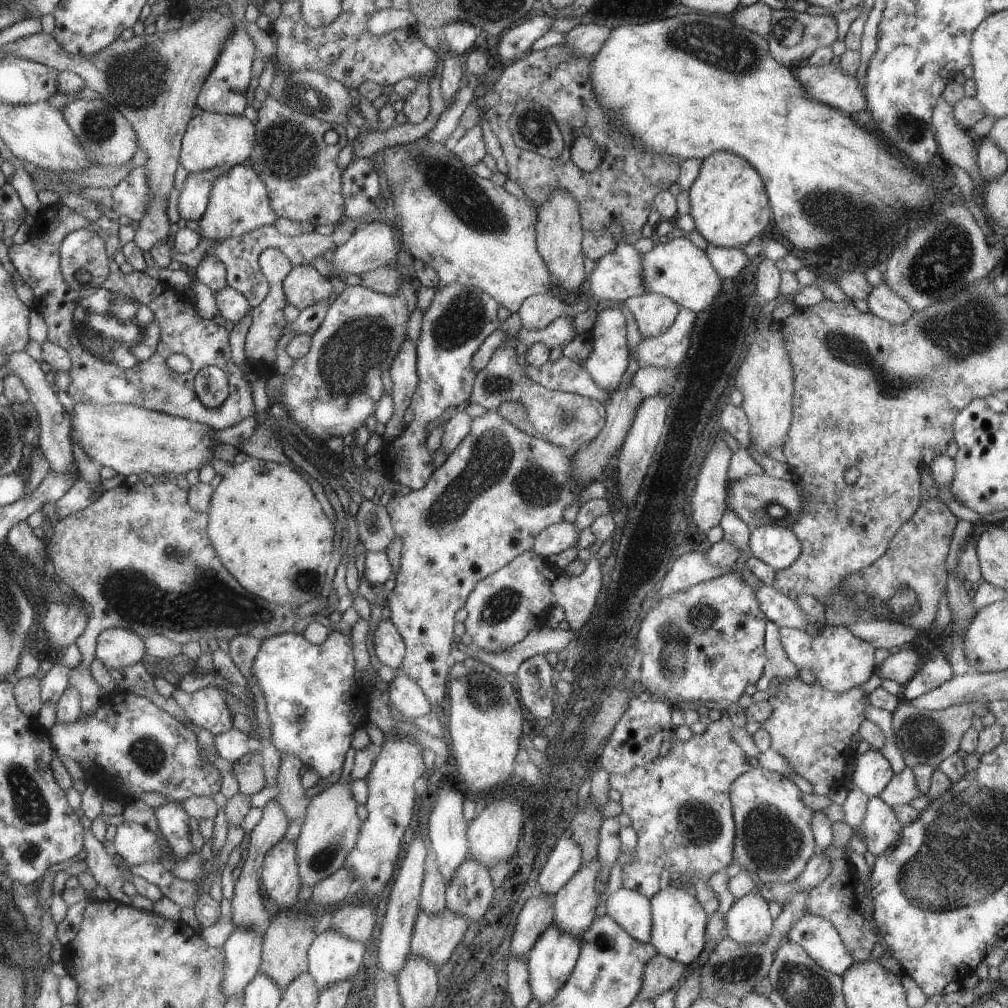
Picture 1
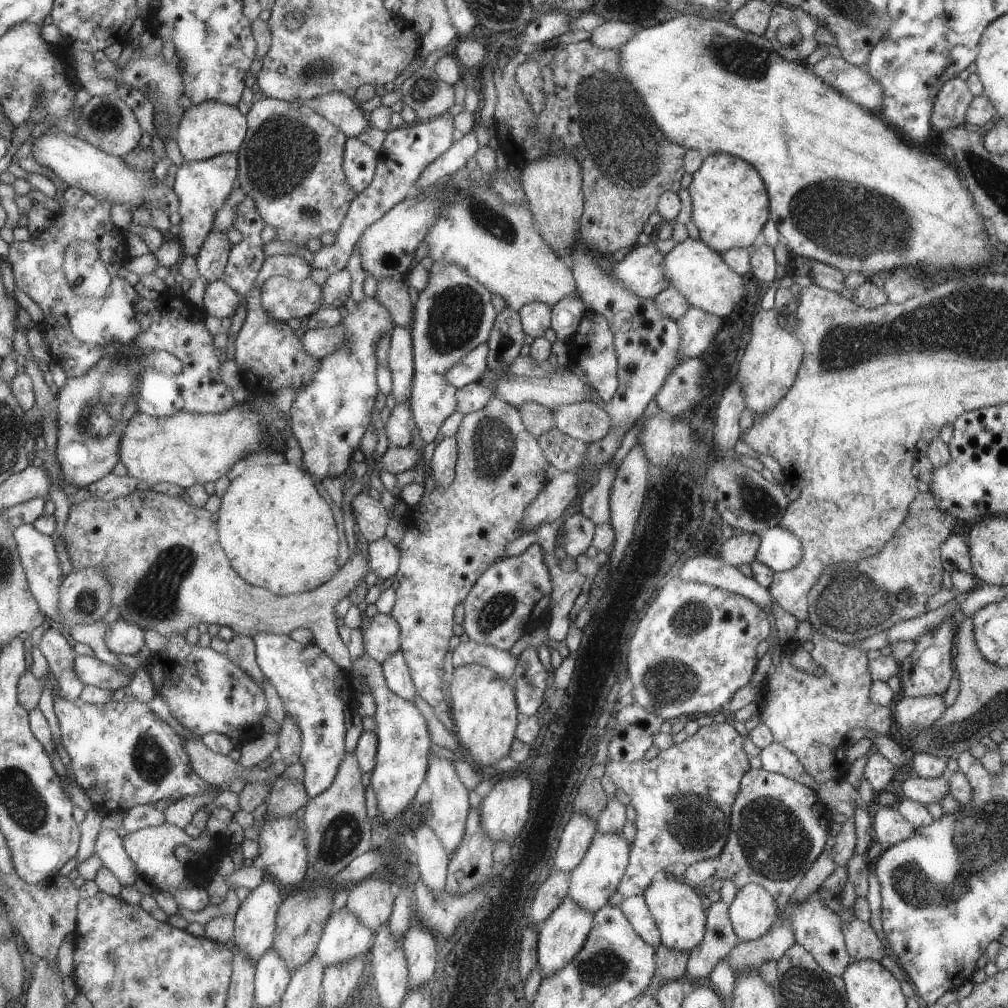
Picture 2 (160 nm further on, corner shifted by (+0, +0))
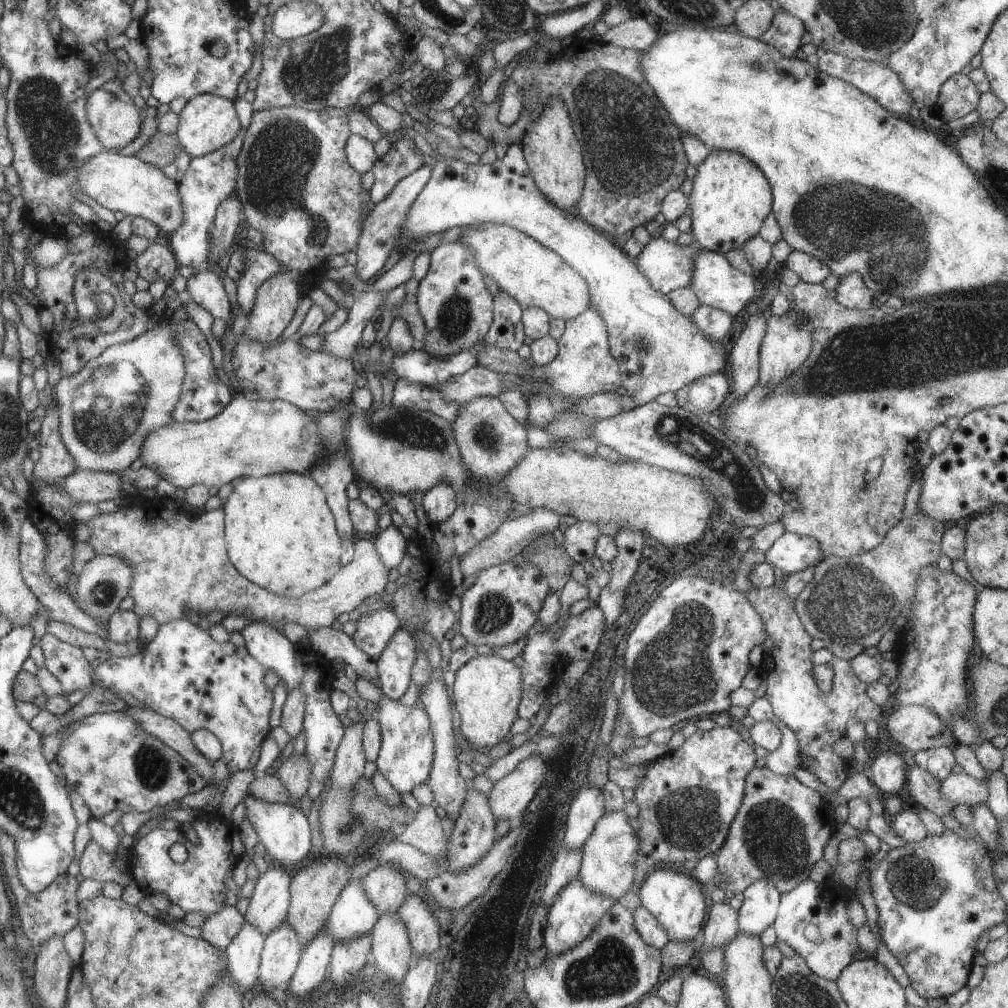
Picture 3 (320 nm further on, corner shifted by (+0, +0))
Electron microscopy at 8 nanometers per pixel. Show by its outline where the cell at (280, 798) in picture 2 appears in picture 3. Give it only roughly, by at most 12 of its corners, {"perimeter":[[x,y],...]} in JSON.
{"perimeter":[[305,753],[283,758],[277,778],[294,804],[308,789],[312,768]]}

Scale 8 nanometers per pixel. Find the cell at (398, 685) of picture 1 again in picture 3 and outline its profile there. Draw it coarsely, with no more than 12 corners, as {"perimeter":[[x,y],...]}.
{"perimeter":[[399,626],[374,659],[383,696],[410,682],[416,640]]}

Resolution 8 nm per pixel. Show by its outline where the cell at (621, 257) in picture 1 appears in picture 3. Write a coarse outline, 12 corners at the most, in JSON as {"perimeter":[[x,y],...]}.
{"perimeter":[[660,235],[636,265],[655,290],[690,286],[696,242]]}

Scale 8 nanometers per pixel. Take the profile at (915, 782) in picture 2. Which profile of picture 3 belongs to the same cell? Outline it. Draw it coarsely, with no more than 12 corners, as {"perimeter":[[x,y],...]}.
{"perimeter":[[961,771],[940,781],[956,805],[986,805],[985,780]]}

